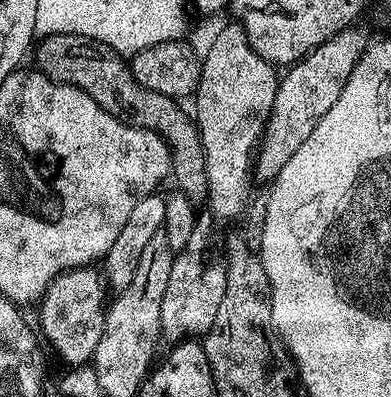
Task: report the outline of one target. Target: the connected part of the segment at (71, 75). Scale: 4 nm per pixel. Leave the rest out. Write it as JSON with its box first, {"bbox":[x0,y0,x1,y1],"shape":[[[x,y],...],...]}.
{"bbox":[34,34,207,198],"shape":[[[46,34],[34,46],[34,57],[34,68],[44,73],[49,79],[58,81],[61,85],[72,85],[85,91],[85,95],[89,95],[93,103],[97,103],[102,109],[109,111],[109,115],[124,121],[126,125],[152,129],[160,134],[171,148],[173,181],[183,188],[182,196],[206,198],[207,172],[199,128],[195,125],[192,114],[188,110],[186,113],[179,106],[182,104],[176,98],[166,97],[157,91],[149,91],[141,87],[133,79],[130,64],[124,58],[114,53],[109,46],[102,45],[99,41],[91,41],[81,35]]]}

